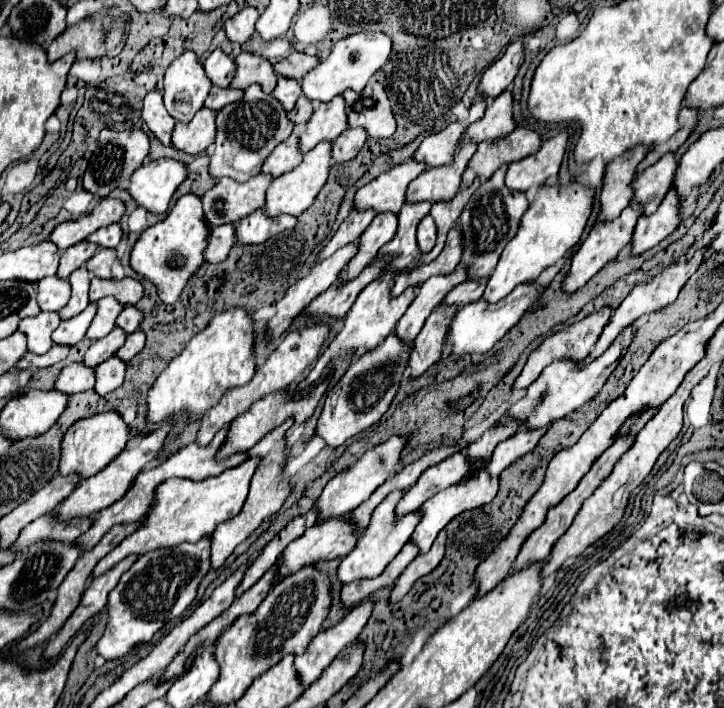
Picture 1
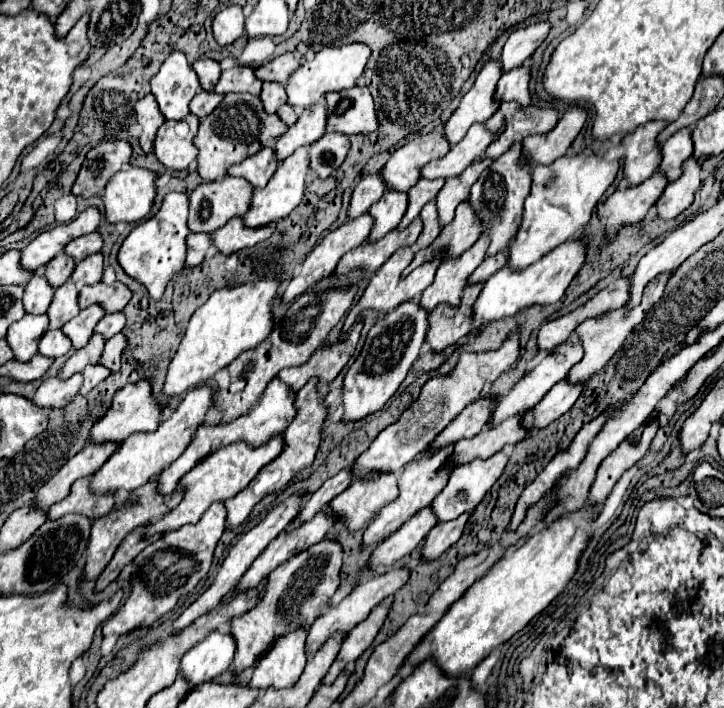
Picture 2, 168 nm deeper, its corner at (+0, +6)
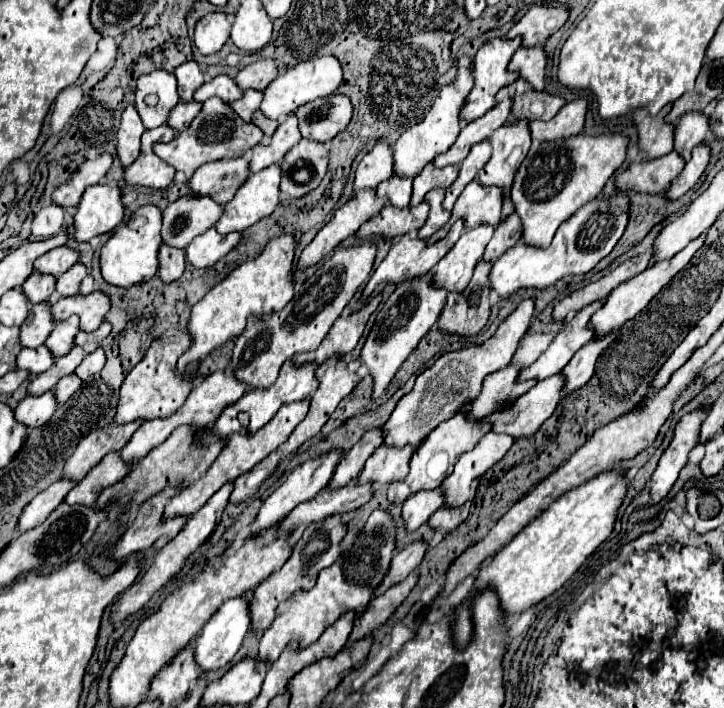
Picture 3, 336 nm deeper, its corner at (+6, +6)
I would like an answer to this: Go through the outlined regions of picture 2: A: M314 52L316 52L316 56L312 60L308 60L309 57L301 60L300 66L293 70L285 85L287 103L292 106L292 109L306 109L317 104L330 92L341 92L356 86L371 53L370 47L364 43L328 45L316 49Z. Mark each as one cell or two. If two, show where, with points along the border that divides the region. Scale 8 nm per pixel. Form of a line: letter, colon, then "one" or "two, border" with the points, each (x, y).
A: one

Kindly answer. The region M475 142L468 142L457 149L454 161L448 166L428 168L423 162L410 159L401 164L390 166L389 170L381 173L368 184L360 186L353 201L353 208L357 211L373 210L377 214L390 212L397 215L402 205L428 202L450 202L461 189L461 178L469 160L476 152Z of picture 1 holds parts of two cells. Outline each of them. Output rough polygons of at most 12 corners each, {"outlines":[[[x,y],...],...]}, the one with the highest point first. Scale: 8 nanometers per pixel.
{"outlines":[[[457,149],[448,166],[427,168],[410,182],[405,204],[450,202],[476,152]],[[413,159],[360,186],[353,208],[397,215],[410,182],[427,168]]]}

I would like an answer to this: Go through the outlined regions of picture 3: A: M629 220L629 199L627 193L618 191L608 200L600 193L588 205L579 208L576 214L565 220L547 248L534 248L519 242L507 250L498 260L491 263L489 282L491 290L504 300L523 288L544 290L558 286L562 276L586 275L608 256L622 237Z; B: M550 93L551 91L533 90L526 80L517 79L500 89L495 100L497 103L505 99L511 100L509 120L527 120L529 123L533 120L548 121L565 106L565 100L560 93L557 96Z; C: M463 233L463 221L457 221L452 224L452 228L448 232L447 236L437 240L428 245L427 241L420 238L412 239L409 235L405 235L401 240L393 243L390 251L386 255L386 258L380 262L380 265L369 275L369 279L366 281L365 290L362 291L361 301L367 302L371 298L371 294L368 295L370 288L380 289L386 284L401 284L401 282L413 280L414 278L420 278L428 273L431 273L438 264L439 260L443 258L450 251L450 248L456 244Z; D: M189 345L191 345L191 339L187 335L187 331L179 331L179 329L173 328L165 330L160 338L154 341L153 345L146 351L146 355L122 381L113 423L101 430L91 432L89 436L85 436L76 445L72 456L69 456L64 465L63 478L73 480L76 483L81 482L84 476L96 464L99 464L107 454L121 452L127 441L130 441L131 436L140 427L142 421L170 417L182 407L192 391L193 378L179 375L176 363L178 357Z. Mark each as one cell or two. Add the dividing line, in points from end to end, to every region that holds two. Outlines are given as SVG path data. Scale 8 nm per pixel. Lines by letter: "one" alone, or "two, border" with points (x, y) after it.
A: one
B: one
C: one
D: two, border (141, 421), (129, 421), (122, 424), (113, 423)

